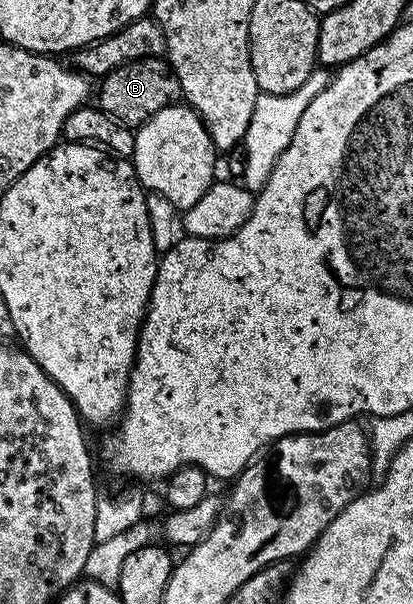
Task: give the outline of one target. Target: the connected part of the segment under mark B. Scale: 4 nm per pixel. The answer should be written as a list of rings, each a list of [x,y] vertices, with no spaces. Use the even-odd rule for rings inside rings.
[[[145,57],[141,61],[129,61],[125,65],[113,69],[107,75],[102,76],[98,83],[99,100],[97,100],[97,106],[99,110],[105,112],[111,119],[116,119],[123,126],[132,129],[142,127],[157,113],[161,113],[161,109],[176,106],[183,94],[181,81],[177,81],[177,73],[171,68],[171,64],[167,62],[166,58],[154,59],[153,57]]]

